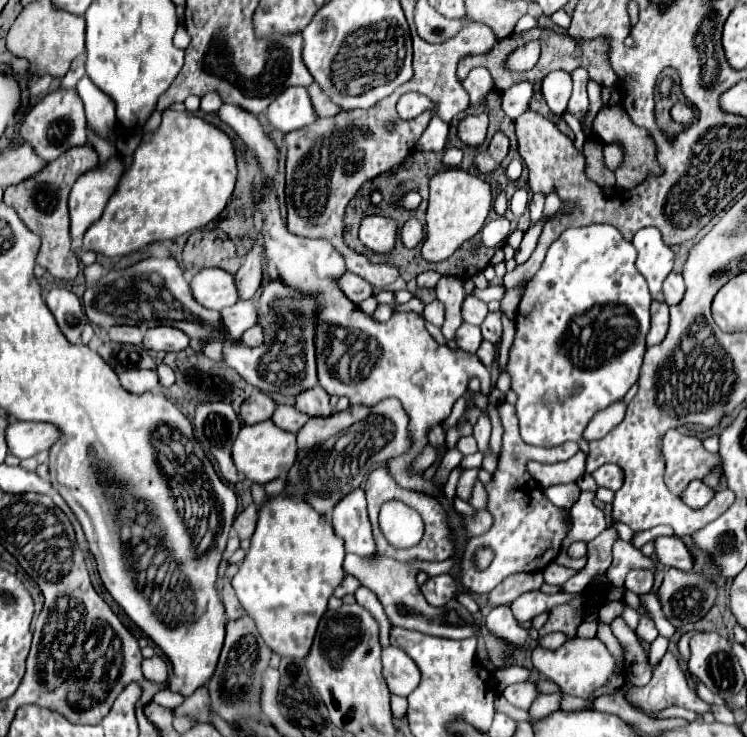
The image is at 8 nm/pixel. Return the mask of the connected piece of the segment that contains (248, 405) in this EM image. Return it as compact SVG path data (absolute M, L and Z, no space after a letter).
M257 390L241 404L239 418L243 420L243 424L257 424L257 422L269 420L273 410L275 410L275 402L267 394Z

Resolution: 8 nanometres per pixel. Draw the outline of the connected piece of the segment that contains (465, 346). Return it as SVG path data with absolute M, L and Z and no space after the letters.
M461 324L461 328L457 330L457 344L461 350L475 354L477 348L481 346L483 336L481 336L481 328L473 326L473 324Z

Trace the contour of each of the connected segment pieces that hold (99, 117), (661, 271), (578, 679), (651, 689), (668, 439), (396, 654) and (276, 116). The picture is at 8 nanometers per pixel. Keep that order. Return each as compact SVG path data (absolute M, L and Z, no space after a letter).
M87 76L77 82L77 92L83 100L87 122L101 136L111 136L111 140L115 140L111 130L111 126L115 124L115 102L105 92L101 92Z
M643 228L633 236L633 246L637 248L637 270L645 276L653 300L663 300L661 284L673 270L673 252L661 240L659 230Z
M595 636L595 638L573 638L567 640L563 646L559 646L557 650L547 650L537 646L533 650L533 666L549 680L553 680L563 694L571 694L571 696L579 696L579 698L587 698L595 688L603 686L609 676L615 670L615 658L609 654L607 646Z
M665 652L659 664L653 668L653 678L645 688L633 688L627 700L639 704L645 712L657 712L669 706L683 706L697 714L713 712L695 690L689 686L685 672L679 666L679 658L673 652Z
M669 430L663 436L665 456L665 484L673 494L681 494L691 480L703 480L713 466L721 464L719 454L711 454L703 448L695 436Z
M395 646L383 648L381 662L383 662L383 678L391 694L409 696L417 688L421 680L421 672L417 664L403 650Z
M295 86L293 90L285 90L283 94L279 94L279 98L275 98L275 102L271 102L271 106L267 108L267 120L273 128L287 134L313 124L317 116L307 90Z

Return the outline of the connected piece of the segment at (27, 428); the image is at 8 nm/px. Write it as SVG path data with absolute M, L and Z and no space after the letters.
M11 420L5 430L7 448L19 460L49 450L57 438L59 438L59 430L51 424L41 424L41 422Z

